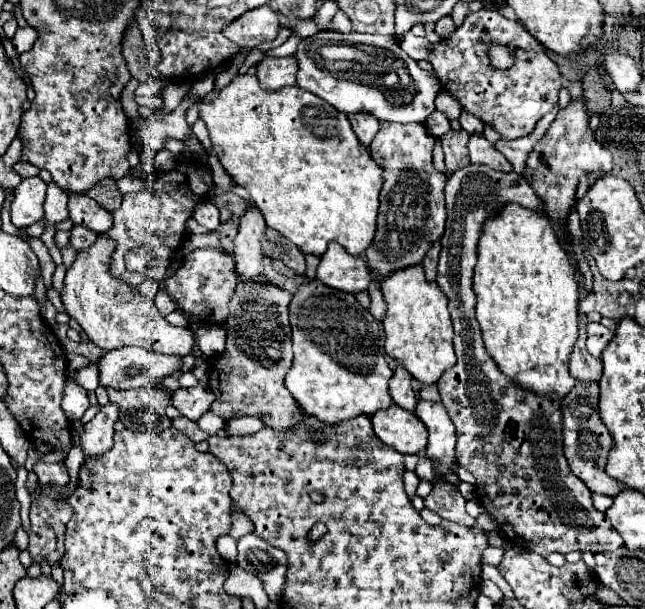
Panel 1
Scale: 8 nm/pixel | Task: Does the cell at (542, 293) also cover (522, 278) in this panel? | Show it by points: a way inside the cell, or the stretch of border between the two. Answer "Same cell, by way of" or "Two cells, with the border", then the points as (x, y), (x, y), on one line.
Same cell, by way of (531, 286)

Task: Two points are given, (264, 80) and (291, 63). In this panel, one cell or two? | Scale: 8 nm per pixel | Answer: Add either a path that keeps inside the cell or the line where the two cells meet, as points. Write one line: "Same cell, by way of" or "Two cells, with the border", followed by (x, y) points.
Same cell, by way of (287, 71)

